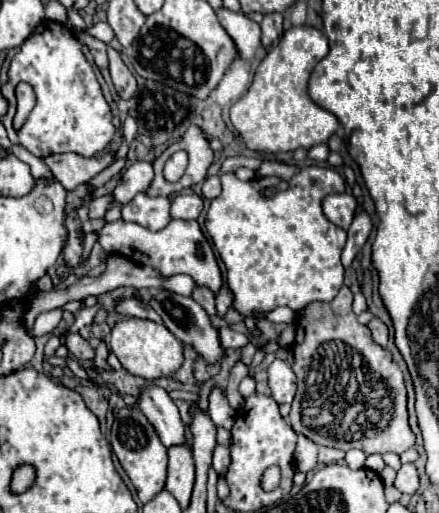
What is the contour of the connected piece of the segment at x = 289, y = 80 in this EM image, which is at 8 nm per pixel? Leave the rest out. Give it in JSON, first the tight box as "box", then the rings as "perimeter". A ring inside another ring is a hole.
{"box":[230,26,338,152],"perimeter":[[[292,26],[280,38],[280,42],[266,54],[266,58],[256,68],[252,86],[248,92],[230,106],[232,126],[242,136],[248,150],[256,152],[294,152],[298,148],[312,148],[316,144],[328,142],[328,138],[338,130],[338,118],[320,108],[308,96],[308,78],[314,70],[318,58],[328,54],[328,40],[324,32],[310,26]]]}

